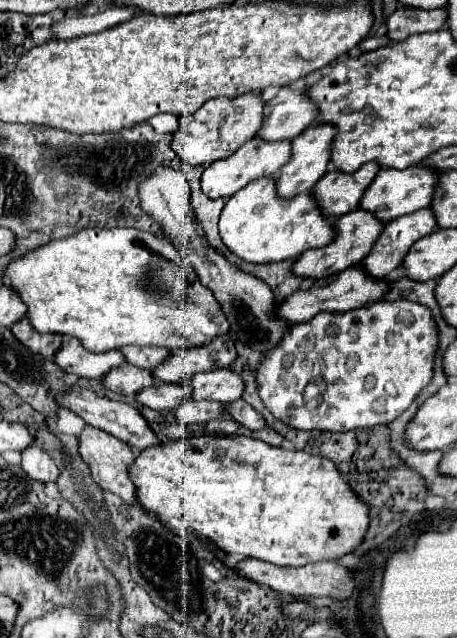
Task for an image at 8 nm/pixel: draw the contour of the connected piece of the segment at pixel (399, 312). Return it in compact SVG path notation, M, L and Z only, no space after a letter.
M378 301L378 303L368 303L368 305L360 307L360 309L346 311L346 313L318 313L314 319L310 319L306 323L292 325L290 333L286 333L286 337L278 343L278 347L274 347L270 353L266 353L266 359L260 365L258 373L256 373L260 397L262 397L264 405L270 409L270 413L276 419L282 419L290 427L304 429L304 431L310 431L310 429L318 429L318 431L350 431L350 429L356 429L356 427L386 425L386 423L394 421L396 417L400 417L412 405L412 401L420 395L420 391L432 381L438 341L440 341L438 325L436 325L430 309L426 305L420 305L420 303L414 303L414 301Z

